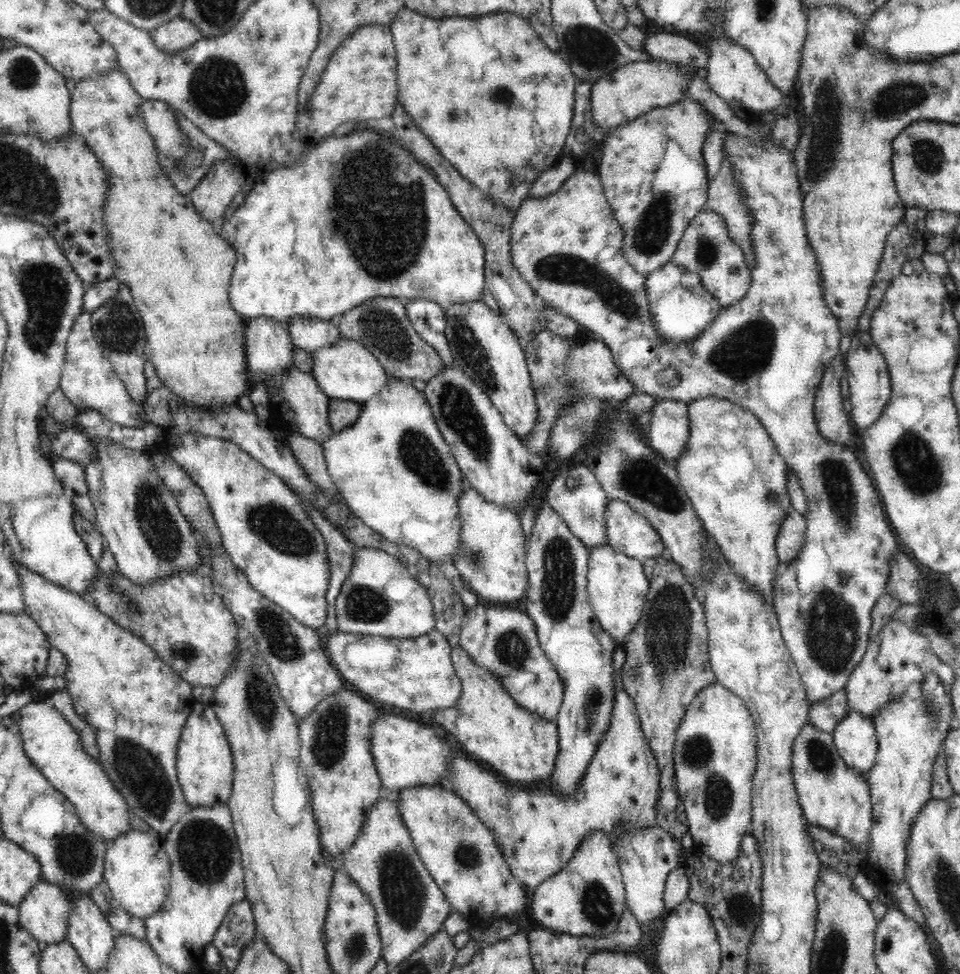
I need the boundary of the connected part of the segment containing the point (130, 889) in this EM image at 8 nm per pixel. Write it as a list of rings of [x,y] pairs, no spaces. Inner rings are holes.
[[[130,829],[122,832],[105,854],[103,880],[108,883],[121,907],[139,919],[158,913],[169,895],[171,860],[163,842],[164,838],[154,829],[147,832]]]

